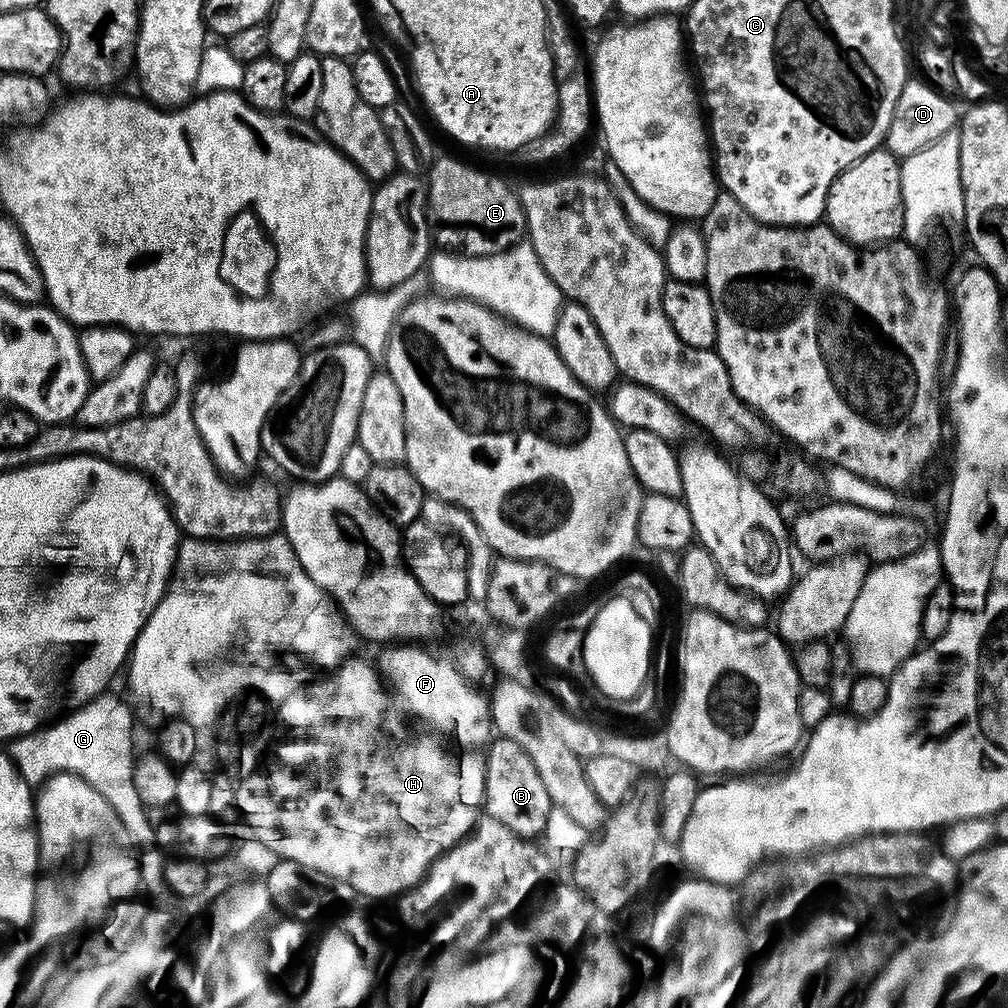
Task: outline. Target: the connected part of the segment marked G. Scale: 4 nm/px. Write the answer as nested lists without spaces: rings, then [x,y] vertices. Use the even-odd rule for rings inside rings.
[[[98,695],[29,736],[20,736],[7,745],[6,751],[24,781],[33,786],[40,786],[59,772],[80,776],[113,807],[131,839],[133,836],[142,847],[155,849],[156,829],[153,821],[148,821],[149,809],[144,807],[142,798],[138,798],[138,790],[134,790],[133,709],[128,709],[118,697],[108,695]]]

